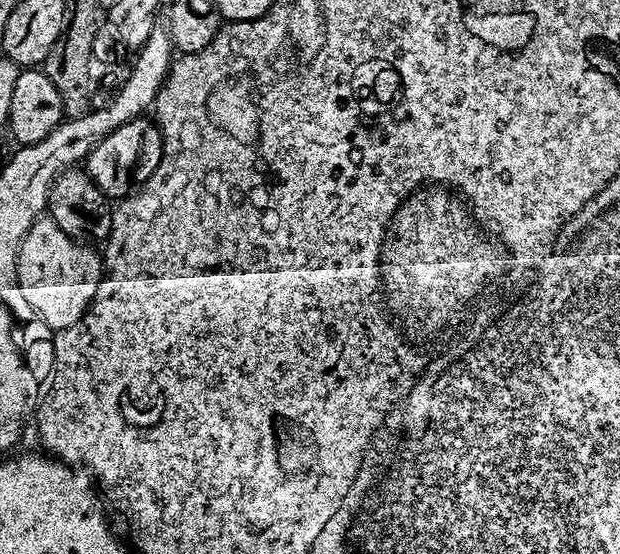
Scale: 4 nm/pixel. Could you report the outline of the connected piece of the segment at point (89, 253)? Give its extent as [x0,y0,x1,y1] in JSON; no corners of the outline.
[18,215,104,331]

